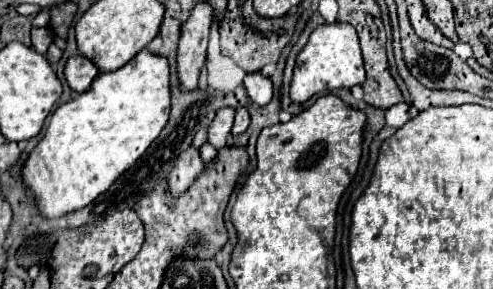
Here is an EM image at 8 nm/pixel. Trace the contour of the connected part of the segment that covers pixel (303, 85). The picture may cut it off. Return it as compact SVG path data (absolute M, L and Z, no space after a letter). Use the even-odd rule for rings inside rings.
M333 23L333 25L319 25L307 45L299 51L295 69L293 69L293 79L291 79L291 91L289 97L295 103L305 103L317 93L325 93L327 89L351 89L355 85L361 85L365 81L365 67L361 59L361 47L357 39L357 31L353 25L347 23Z

